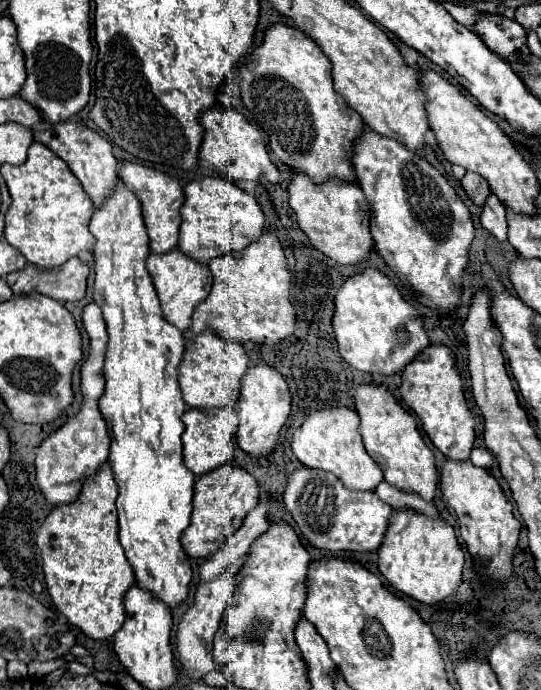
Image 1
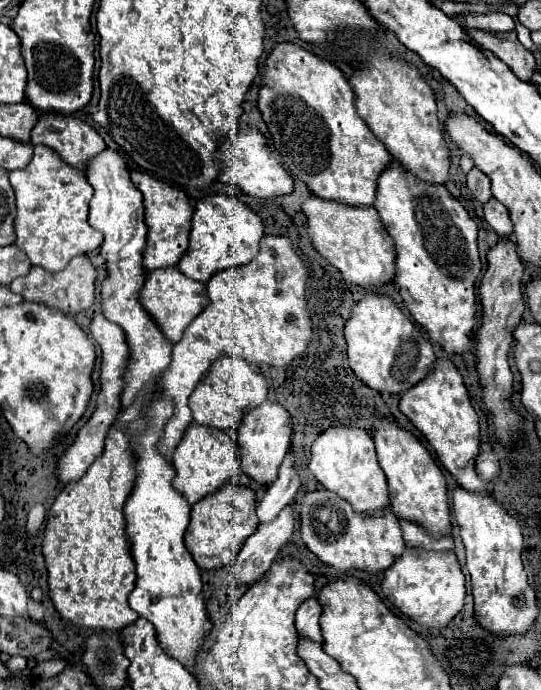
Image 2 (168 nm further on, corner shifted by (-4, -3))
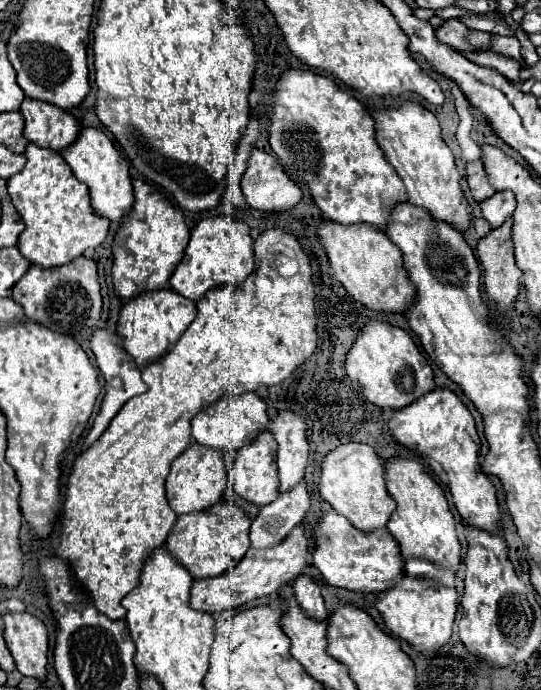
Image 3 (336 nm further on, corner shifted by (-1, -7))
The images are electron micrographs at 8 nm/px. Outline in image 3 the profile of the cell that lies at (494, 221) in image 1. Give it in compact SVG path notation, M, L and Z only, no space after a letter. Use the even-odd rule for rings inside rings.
M504 190L504 192L496 192L494 196L486 198L486 202L482 202L480 206L482 206L482 214L490 222L490 226L498 228L508 216L512 216L512 212L516 208L516 200L510 190Z

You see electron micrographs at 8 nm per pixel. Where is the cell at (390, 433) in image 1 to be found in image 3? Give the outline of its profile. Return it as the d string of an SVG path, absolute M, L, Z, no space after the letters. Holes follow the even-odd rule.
M394 458L384 464L386 468L386 484L390 496L396 500L398 508L390 516L388 532L400 546L404 558L422 558L430 560L438 568L458 570L462 562L462 546L456 536L454 516L450 512L448 500L436 480L424 470L418 460Z

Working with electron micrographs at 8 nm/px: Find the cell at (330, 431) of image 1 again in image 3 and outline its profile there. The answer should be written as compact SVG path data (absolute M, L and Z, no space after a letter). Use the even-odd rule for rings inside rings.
M342 444L324 458L320 494L338 514L348 518L348 522L362 532L386 528L390 514L396 510L396 502L386 490L382 460L368 444Z

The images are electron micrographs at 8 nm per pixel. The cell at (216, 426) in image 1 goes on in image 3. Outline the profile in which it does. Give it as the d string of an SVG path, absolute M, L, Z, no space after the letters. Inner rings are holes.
M192 444L186 452L182 452L174 462L172 470L166 478L166 498L172 510L180 514L190 514L198 510L206 510L222 500L222 492L226 486L226 468L224 468L224 452L214 448L206 448L200 444Z

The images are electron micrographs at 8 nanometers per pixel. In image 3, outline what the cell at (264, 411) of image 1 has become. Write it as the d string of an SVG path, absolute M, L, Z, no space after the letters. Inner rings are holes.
M264 430L258 434L258 438L254 438L254 442L236 452L234 470L232 470L232 488L240 498L256 506L266 506L278 498L278 468L274 466L276 448L278 444L274 436L268 430Z

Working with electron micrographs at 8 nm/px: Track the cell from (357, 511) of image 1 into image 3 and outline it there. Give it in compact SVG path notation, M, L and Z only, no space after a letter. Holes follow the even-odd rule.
M326 510L318 526L314 528L314 538L316 538L316 550L312 554L314 566L320 570L320 574L330 586L338 586L362 594L370 594L370 592L378 594L396 586L398 580L404 576L404 558L400 554L400 546L388 534L388 530L376 530L364 534L356 530L338 512Z

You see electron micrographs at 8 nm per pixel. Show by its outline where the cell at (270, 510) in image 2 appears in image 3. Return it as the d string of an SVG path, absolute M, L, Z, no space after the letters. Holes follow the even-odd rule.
M280 410L268 422L268 432L278 442L278 476L280 476L280 492L290 490L304 478L310 446L306 440L306 422L302 416Z

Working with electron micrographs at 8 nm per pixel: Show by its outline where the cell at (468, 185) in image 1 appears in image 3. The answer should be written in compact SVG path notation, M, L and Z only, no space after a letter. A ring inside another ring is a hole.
M474 160L466 166L466 172L468 172L468 186L472 190L472 196L476 202L482 202L486 198L490 198L496 190L490 186L488 178L486 178L486 170L484 170L484 164L482 160Z

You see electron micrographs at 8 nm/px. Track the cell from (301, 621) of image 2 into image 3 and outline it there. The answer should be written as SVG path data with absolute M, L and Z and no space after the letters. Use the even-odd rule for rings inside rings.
M300 574L294 580L294 596L310 618L314 618L314 620L328 618L328 610L324 606L320 586L316 584L316 580L310 574Z

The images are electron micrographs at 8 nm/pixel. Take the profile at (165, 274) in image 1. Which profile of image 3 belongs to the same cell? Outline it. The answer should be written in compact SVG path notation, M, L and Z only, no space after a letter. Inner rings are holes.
M154 290L144 292L130 302L126 302L120 310L120 318L116 324L116 334L122 338L122 344L126 352L134 358L134 362L140 368L146 368L152 360L158 360L170 346L178 342L178 338L184 334L186 326L196 318L196 304L174 290Z

